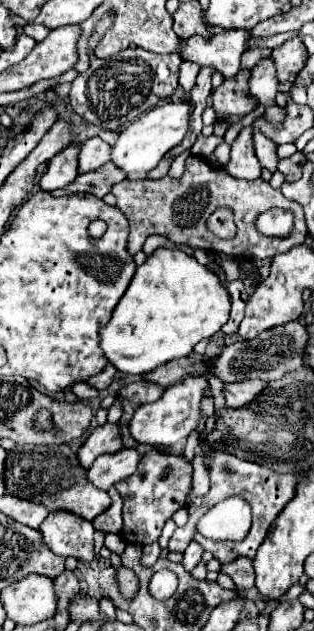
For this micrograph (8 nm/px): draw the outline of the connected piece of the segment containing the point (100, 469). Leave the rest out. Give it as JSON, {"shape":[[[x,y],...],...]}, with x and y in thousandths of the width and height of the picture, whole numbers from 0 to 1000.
{"shape":[[[392,710],[366,719],[322,719],[296,739],[277,745],[277,761],[322,777],[398,761],[436,745],[436,729],[449,723],[424,710]]]}

